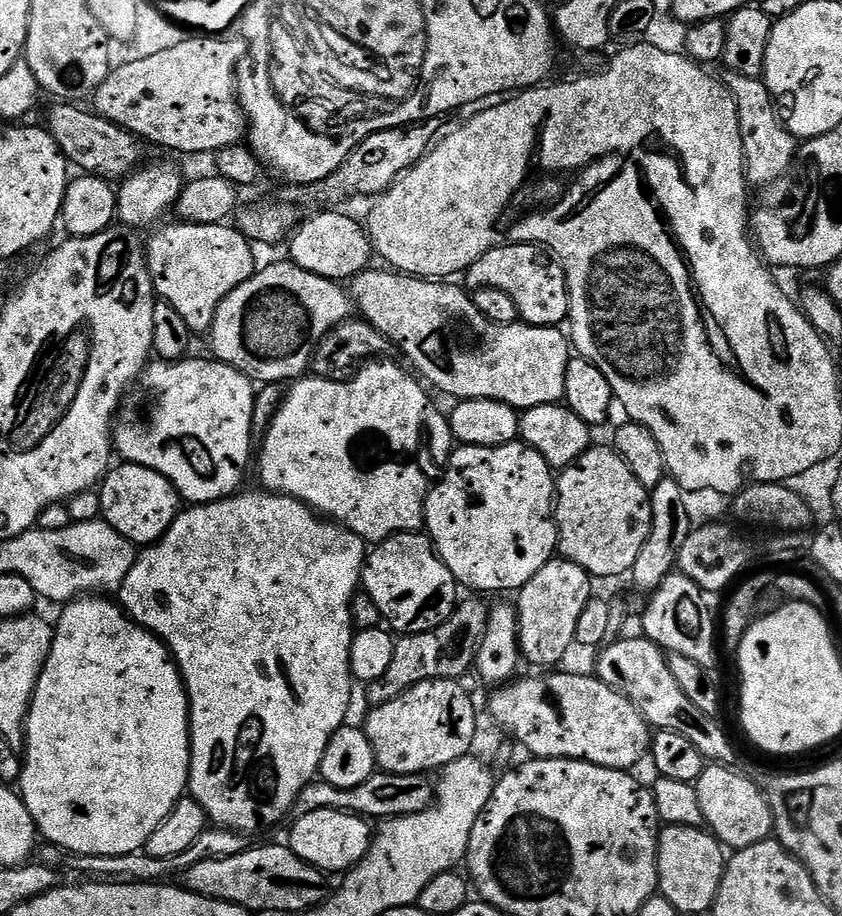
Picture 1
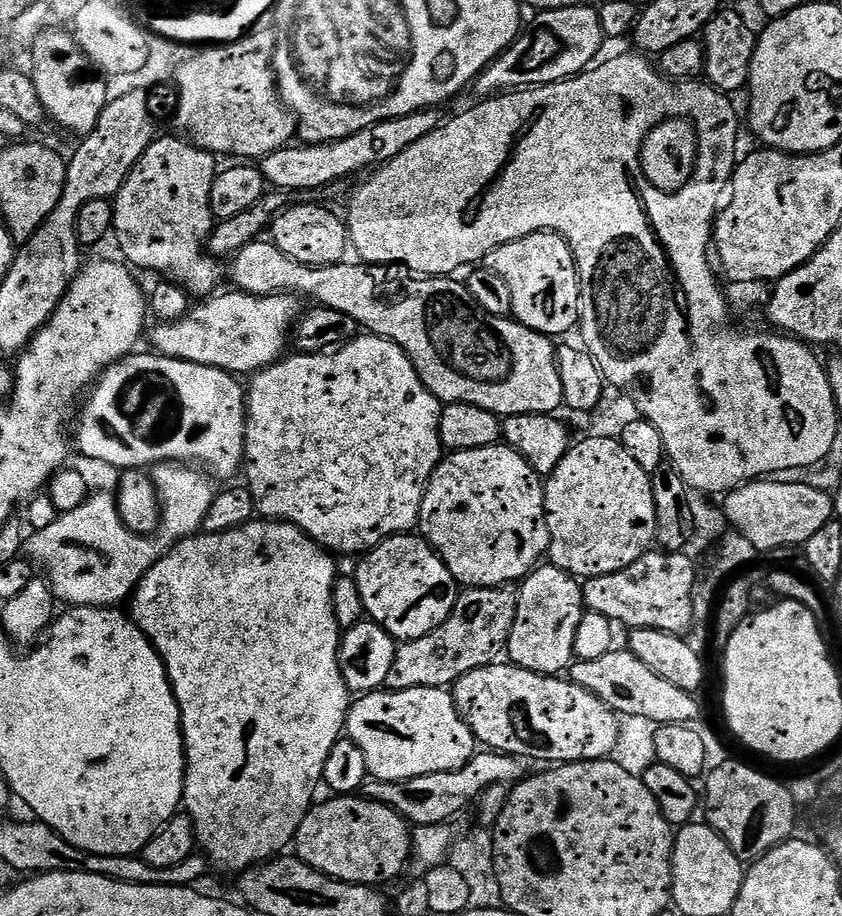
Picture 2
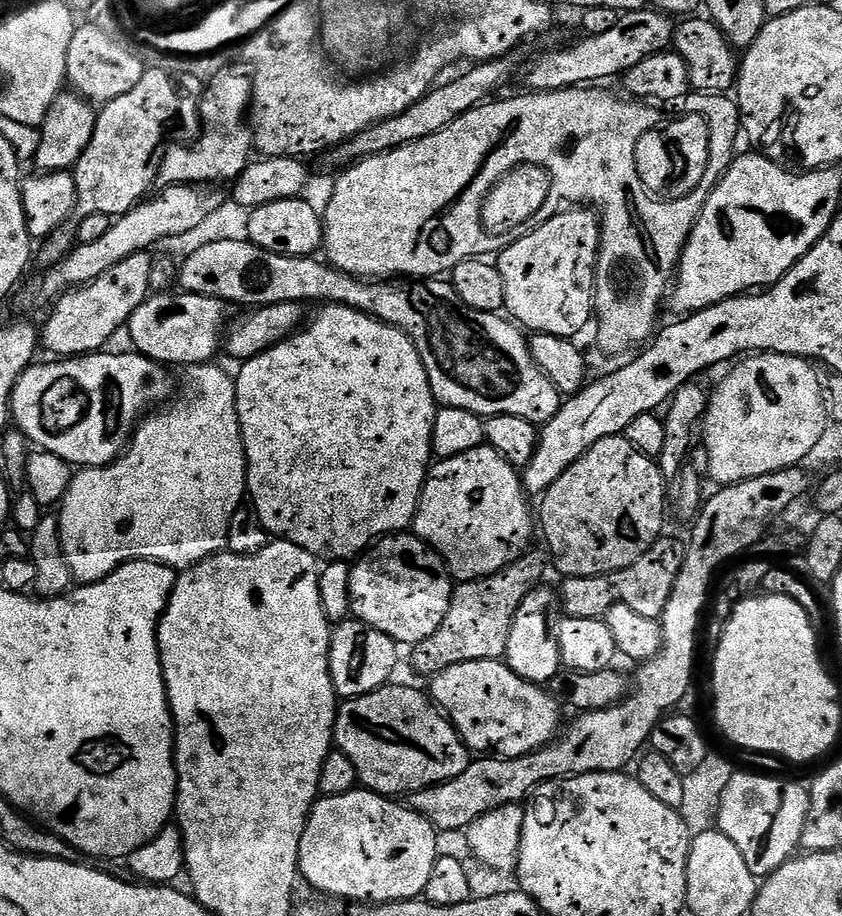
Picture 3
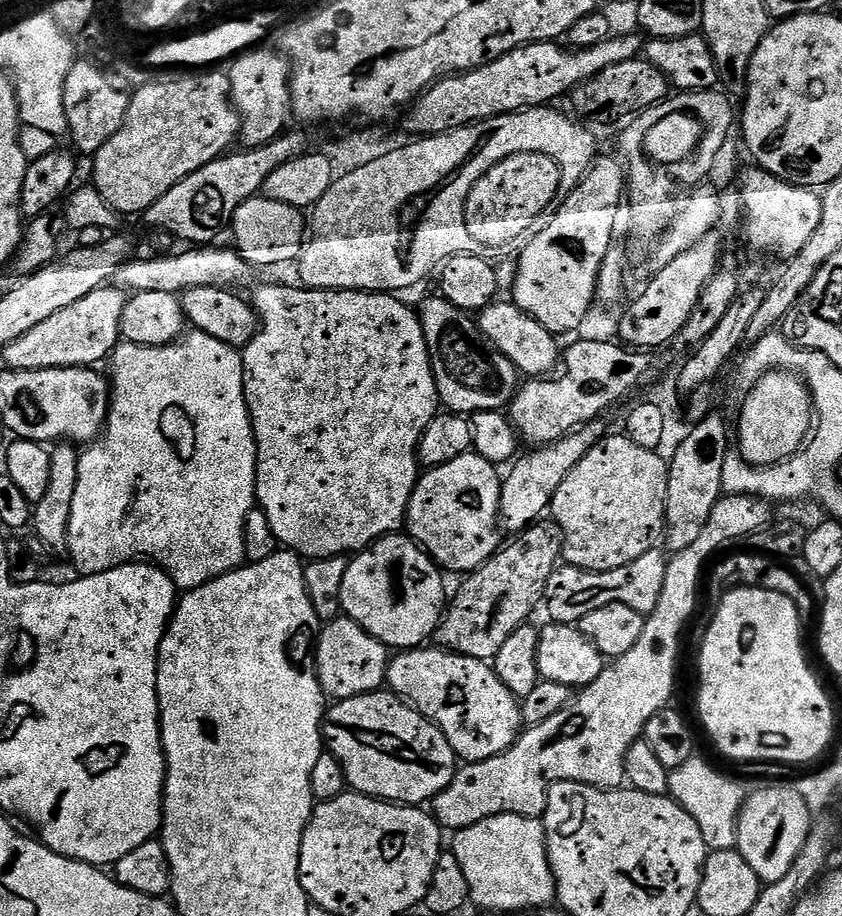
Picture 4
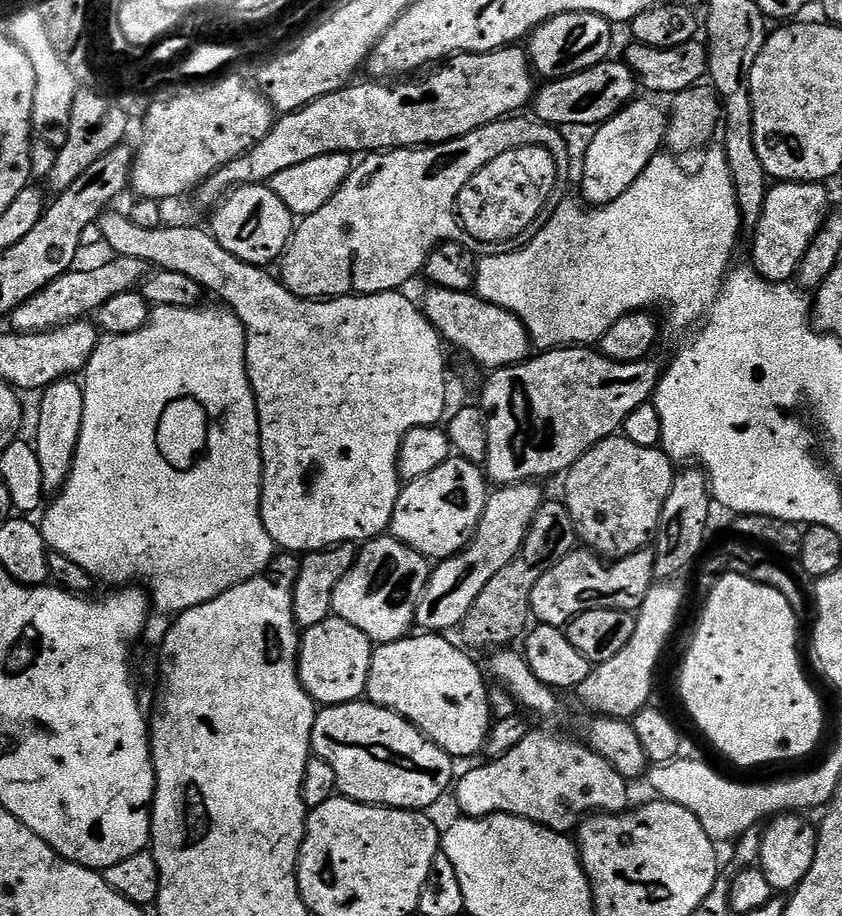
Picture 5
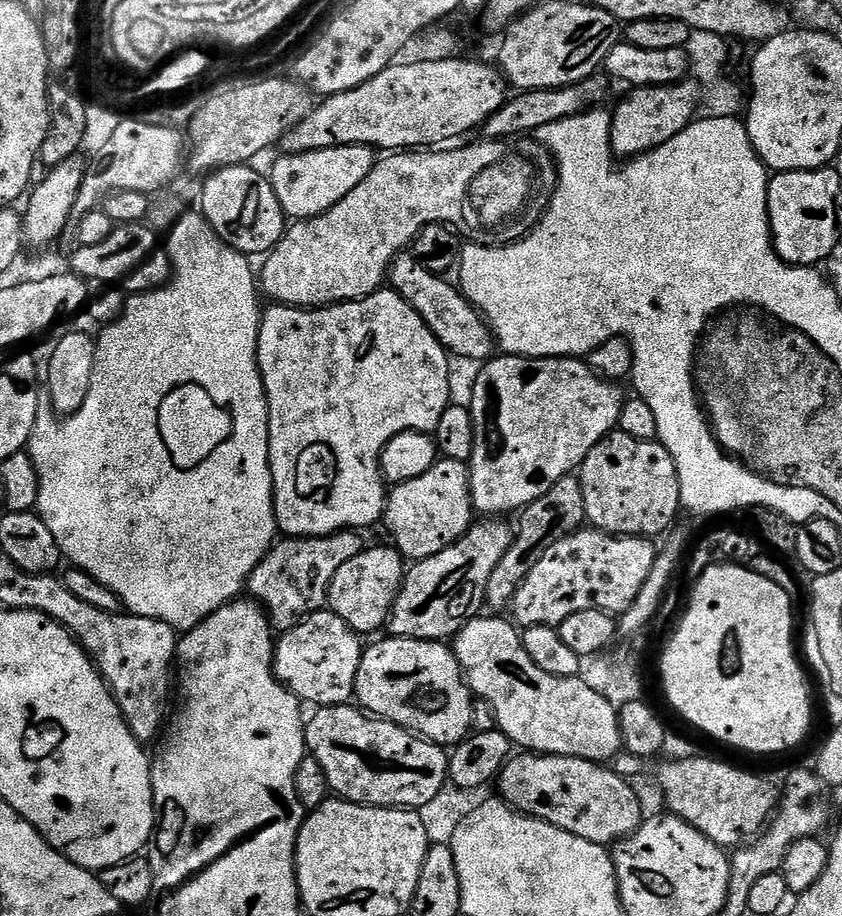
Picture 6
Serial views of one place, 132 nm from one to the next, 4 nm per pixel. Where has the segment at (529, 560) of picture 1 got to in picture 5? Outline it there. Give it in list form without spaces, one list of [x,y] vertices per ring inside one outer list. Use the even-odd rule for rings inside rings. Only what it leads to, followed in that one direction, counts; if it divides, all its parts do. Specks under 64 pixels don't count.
[[[459,458],[442,462],[438,470],[430,470],[430,474],[401,487],[392,515],[391,535],[430,562],[448,560],[463,552],[472,541],[489,495],[490,484],[481,465]]]

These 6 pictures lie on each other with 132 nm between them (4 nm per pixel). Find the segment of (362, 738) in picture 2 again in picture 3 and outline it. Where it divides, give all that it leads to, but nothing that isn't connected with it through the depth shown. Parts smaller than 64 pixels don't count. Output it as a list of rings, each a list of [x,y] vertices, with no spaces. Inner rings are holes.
[[[389,682],[383,688],[365,696],[345,699],[336,714],[334,733],[335,747],[344,752],[350,762],[354,762],[357,781],[367,791],[389,798],[400,798],[400,795],[403,797],[423,788],[435,788],[438,784],[445,784],[448,780],[458,778],[458,774],[465,772],[470,763],[470,749],[460,739],[452,721],[425,693],[424,697],[418,689],[396,683]]]

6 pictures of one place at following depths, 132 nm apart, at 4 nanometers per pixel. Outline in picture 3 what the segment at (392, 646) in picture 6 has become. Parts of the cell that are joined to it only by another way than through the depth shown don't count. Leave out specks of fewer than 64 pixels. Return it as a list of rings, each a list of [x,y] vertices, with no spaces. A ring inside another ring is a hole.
[[[479,660],[478,662],[462,662],[458,666],[450,666],[446,670],[442,670],[436,676],[431,677],[430,684],[432,684],[432,692],[430,691],[431,699],[434,701],[437,708],[452,721],[452,725],[456,728],[456,732],[460,735],[460,739],[464,741],[473,753],[483,754],[488,758],[503,758],[506,760],[513,760],[519,756],[525,756],[531,752],[536,752],[539,748],[545,748],[547,744],[552,743],[556,739],[558,733],[561,731],[562,723],[560,724],[560,711],[562,705],[547,687],[532,684],[529,680],[524,680],[518,674],[514,674],[514,670],[510,670],[507,663],[500,660]]]

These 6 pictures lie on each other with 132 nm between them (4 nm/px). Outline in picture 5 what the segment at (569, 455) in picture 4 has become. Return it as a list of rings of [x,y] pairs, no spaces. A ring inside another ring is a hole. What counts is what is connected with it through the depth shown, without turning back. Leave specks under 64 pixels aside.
[[[536,482],[500,486],[489,495],[482,518],[478,522],[472,541],[457,556],[439,561],[431,569],[428,585],[418,602],[416,611],[417,629],[428,634],[448,634],[459,629],[460,624],[470,614],[474,598],[486,590],[486,582],[502,570],[520,553],[522,542],[534,522],[534,514],[544,505],[546,493]]]

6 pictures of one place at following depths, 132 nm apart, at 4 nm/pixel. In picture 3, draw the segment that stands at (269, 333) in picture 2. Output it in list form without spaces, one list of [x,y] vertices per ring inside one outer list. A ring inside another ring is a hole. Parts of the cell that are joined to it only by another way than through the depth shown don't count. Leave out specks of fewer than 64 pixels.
[[[183,290],[175,294],[152,294],[132,309],[126,333],[128,332],[129,338],[132,339],[131,347],[135,351],[146,358],[157,360],[162,365],[206,364],[215,361],[216,351],[219,348],[221,351],[222,337],[226,332],[224,311],[224,301],[216,300],[213,296],[199,296]]]

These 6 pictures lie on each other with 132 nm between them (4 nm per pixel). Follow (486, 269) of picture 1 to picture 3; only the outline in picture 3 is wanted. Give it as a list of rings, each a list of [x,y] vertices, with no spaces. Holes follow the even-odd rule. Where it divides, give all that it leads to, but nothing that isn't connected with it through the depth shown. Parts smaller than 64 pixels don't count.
[[[572,206],[569,208],[572,208],[569,212],[560,212],[557,216],[550,217],[541,228],[533,227],[531,230],[525,231],[517,240],[511,241],[498,256],[502,282],[506,286],[504,308],[507,315],[521,329],[532,334],[576,338],[579,337],[579,332],[588,323],[589,327],[594,320],[596,263],[600,257],[602,220],[595,211],[589,210],[587,207]]]

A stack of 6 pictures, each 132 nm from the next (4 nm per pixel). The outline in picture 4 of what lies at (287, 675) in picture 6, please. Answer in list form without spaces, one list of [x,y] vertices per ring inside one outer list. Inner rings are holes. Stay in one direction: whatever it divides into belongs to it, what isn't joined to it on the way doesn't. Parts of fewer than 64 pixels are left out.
[[[341,618],[327,621],[321,627],[314,649],[316,657],[316,677],[324,688],[325,697],[333,701],[349,700],[364,696],[367,692],[383,689],[388,675],[389,649],[375,640],[362,626],[352,620]]]

